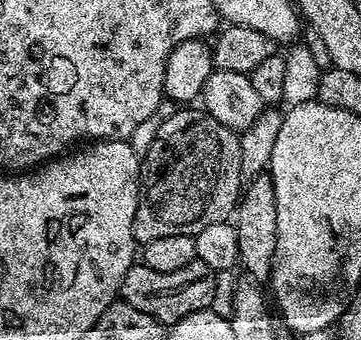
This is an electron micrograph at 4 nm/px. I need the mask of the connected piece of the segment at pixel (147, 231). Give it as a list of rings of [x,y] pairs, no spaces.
[[[179,108],[157,128],[157,136],[141,162],[141,193],[133,220],[136,243],[158,240],[160,236],[195,235],[208,224],[230,219],[239,205],[239,195],[245,185],[241,172],[239,134],[225,128],[202,108]]]

